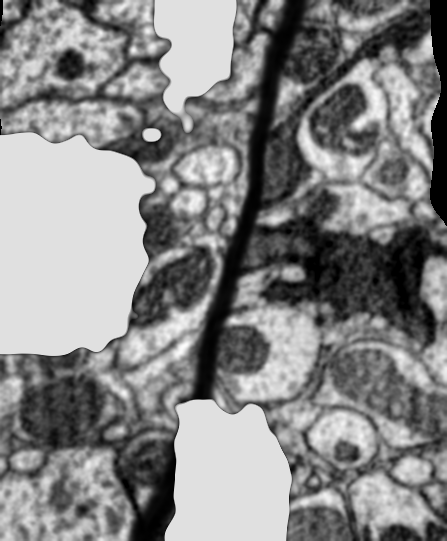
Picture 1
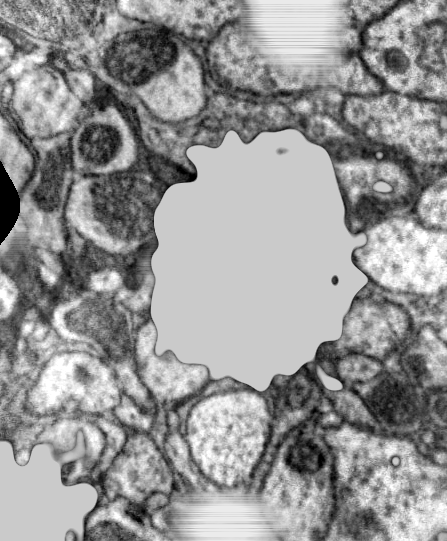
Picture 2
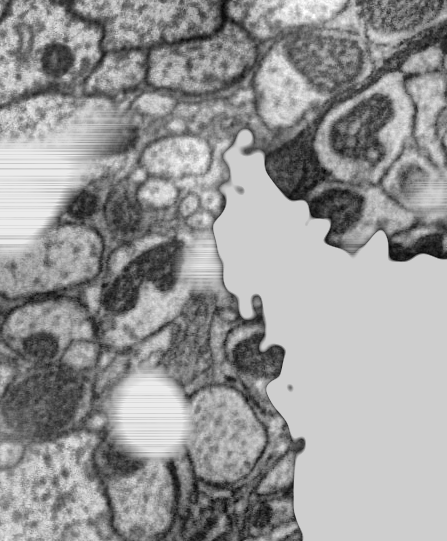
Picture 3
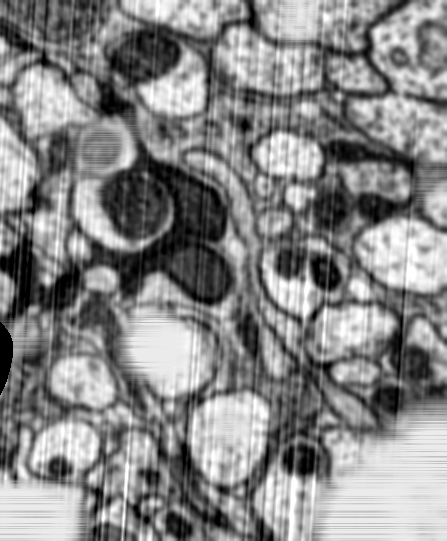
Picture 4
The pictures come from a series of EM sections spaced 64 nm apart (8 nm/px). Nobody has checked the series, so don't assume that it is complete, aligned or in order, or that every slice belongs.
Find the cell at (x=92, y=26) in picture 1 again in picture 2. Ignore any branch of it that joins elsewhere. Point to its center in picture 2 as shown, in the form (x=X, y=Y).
(x=391, y=49)

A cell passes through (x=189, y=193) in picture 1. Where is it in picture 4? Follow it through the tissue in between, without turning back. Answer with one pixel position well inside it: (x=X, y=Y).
(x=298, y=196)

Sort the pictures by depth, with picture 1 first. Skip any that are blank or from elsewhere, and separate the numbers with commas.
1, 3, 2, 4

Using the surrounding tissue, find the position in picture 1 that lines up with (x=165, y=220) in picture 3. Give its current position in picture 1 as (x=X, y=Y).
(x=193, y=230)

